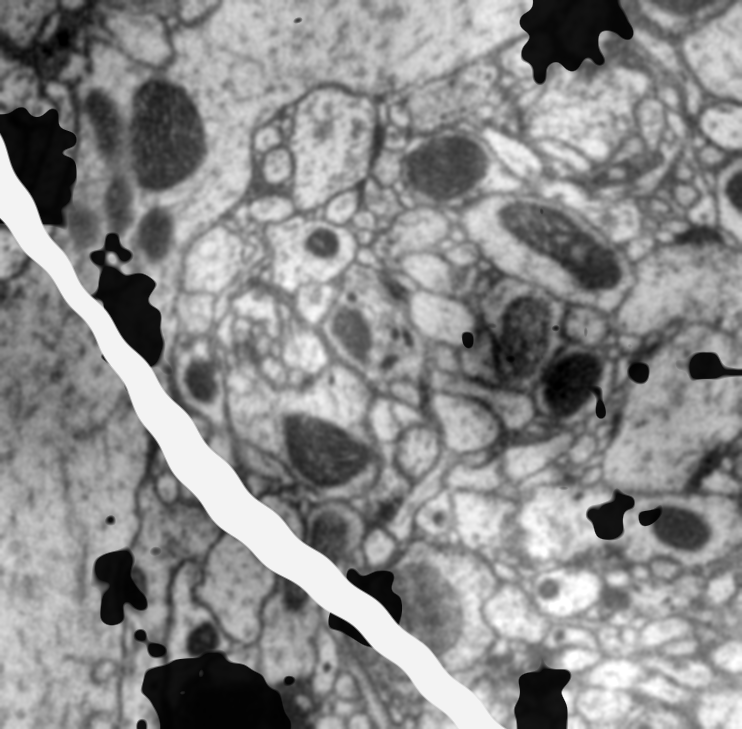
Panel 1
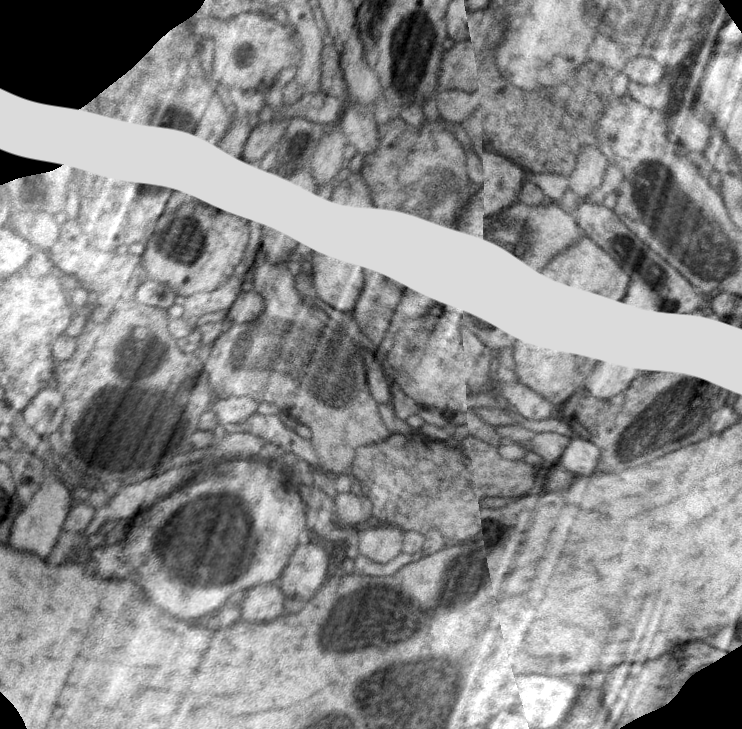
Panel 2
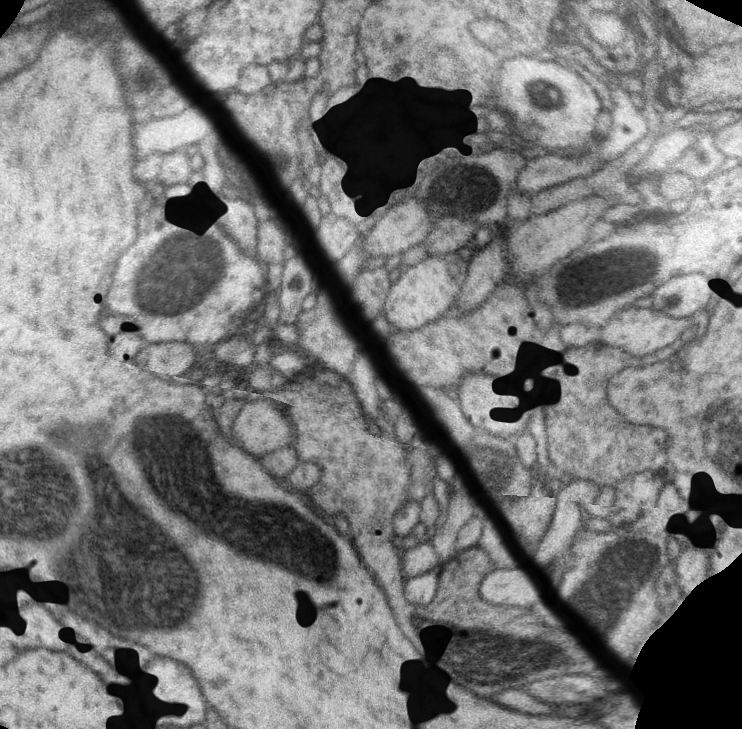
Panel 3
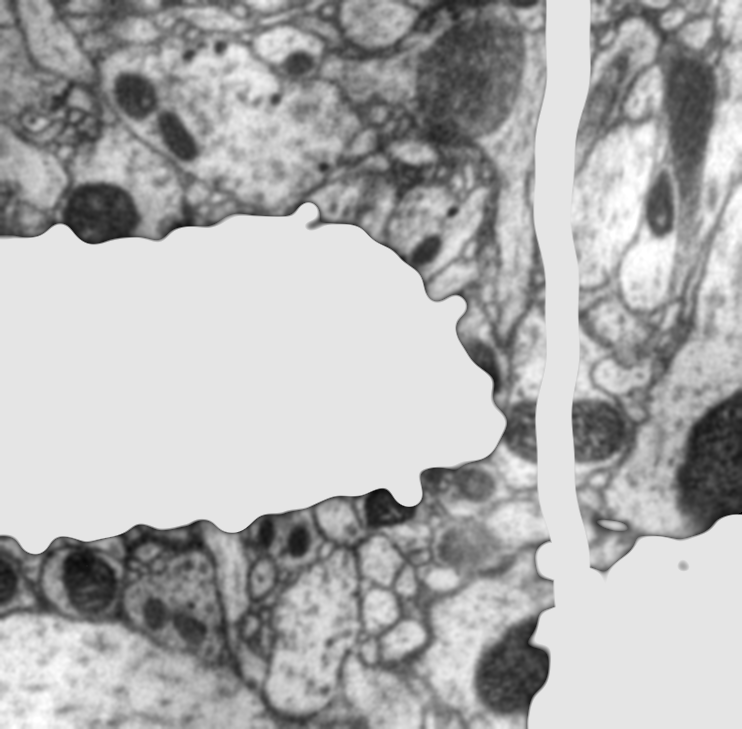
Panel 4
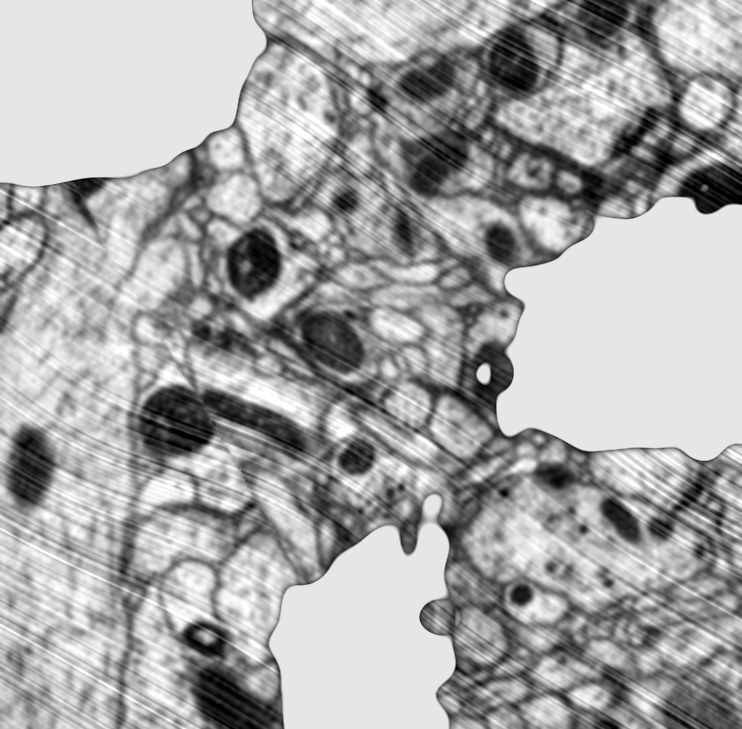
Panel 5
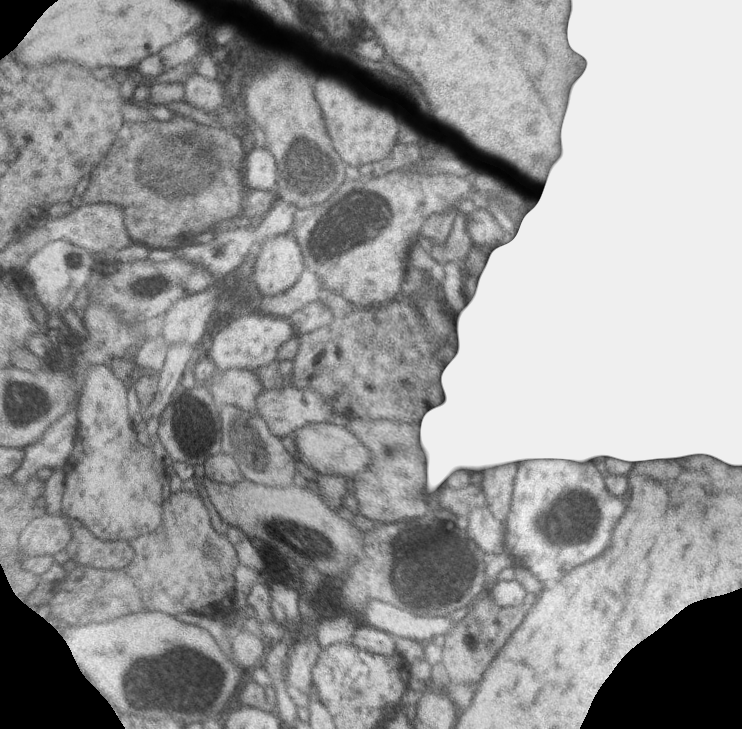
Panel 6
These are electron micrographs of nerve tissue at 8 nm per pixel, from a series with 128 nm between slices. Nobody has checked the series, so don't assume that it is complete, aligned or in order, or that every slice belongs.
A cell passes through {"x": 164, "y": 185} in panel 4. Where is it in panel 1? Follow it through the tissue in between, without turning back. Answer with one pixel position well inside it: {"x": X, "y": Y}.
{"x": 683, "y": 415}

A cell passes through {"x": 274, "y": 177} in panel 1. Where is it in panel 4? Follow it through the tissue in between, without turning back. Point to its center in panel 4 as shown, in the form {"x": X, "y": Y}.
{"x": 380, "y": 608}

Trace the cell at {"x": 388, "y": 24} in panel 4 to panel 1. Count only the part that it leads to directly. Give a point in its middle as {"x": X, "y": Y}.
{"x": 510, "y": 612}

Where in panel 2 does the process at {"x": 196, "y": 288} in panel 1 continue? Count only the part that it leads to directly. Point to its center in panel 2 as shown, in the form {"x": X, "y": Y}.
{"x": 381, "y": 543}

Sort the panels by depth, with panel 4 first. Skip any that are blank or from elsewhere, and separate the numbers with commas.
4, 5, 1, 6, 3, 2

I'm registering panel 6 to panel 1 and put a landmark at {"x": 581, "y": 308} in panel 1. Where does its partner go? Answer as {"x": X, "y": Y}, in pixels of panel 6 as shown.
{"x": 232, "y": 477}

